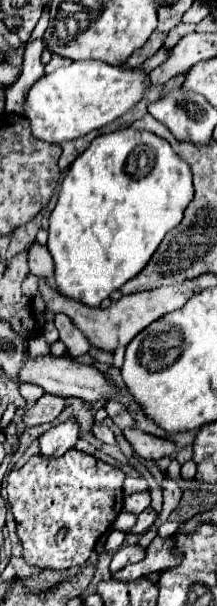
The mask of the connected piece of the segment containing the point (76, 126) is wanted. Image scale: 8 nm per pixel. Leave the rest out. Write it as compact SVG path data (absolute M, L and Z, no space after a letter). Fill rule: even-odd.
M80 60L44 74L38 82L34 82L24 100L24 116L30 120L30 134L36 140L62 144L114 122L118 116L138 104L146 90L146 72L138 72L128 66L118 68L98 60Z

